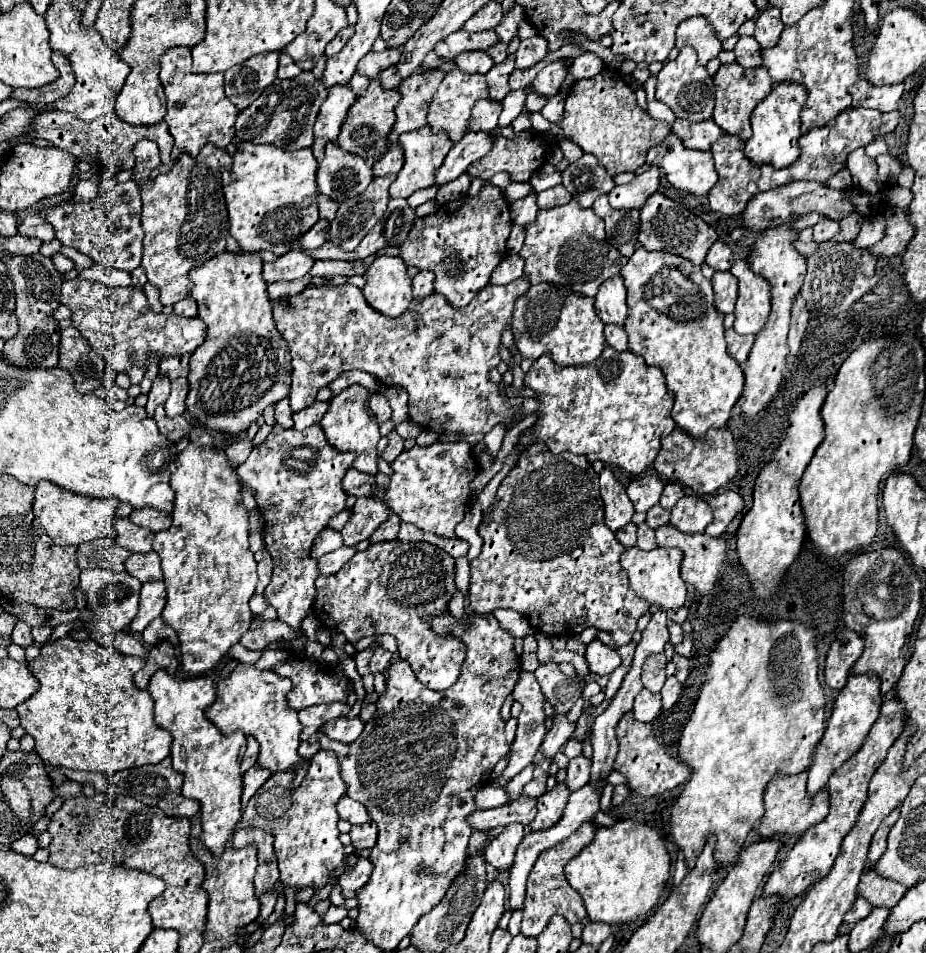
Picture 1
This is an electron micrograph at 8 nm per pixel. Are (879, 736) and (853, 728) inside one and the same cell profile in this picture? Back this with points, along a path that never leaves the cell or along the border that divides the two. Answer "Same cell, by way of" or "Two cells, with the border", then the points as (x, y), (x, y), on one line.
Two cells, with the border (826, 787), (829, 778), (855, 752), (858, 752), (859, 748), (864, 744), (873, 724), (879, 717), (883, 698)

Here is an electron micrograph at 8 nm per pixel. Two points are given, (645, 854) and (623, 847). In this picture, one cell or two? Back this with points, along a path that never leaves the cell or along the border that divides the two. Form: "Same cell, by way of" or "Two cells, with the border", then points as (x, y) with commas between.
Same cell, by way of (624, 855)

